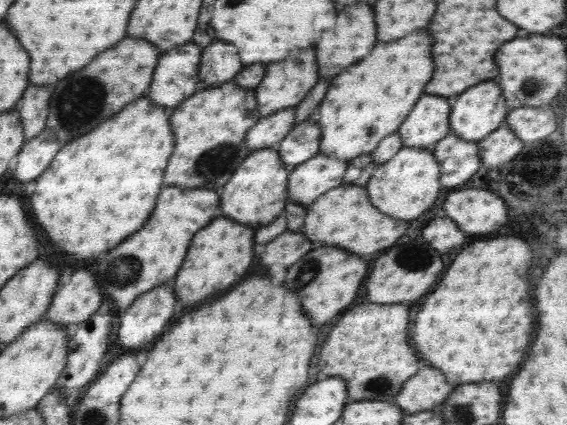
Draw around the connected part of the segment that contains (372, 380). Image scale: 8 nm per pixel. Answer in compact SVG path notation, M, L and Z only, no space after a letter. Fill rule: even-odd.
M364 303L346 311L326 337L318 357L318 371L346 381L348 401L394 401L406 379L418 371L408 345L408 309L404 305ZM388 381L388 383L386 383Z

